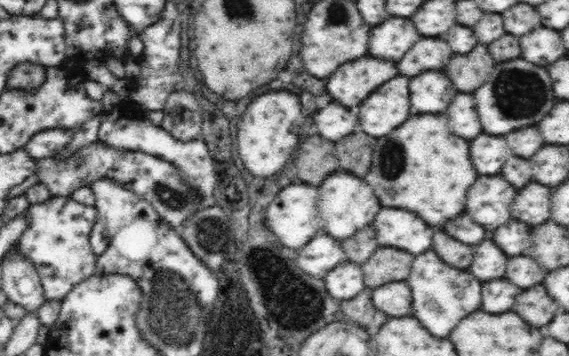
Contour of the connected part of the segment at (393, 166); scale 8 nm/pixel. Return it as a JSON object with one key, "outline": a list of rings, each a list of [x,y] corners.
{"outline":[[[410,116],[404,126],[376,140],[372,170],[364,180],[374,188],[382,206],[406,208],[416,212],[428,226],[444,226],[464,212],[466,192],[478,178],[468,148],[468,140],[448,130],[446,116]]]}

